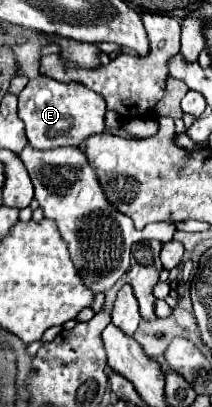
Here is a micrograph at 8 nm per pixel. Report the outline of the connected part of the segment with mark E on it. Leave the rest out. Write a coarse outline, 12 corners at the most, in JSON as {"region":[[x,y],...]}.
{"region":[[40,74],[19,94],[29,146],[81,146],[105,100]]}

